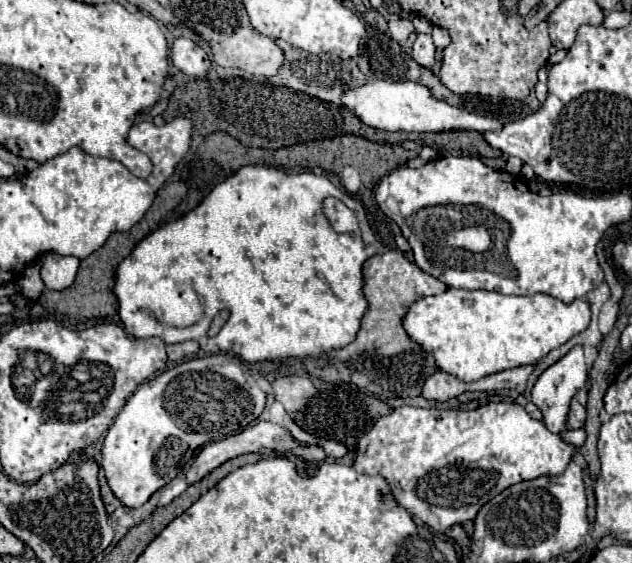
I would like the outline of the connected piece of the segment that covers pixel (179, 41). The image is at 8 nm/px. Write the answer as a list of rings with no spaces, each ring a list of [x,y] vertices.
[[[179,36],[173,40],[171,60],[181,72],[185,72],[187,76],[195,76],[195,78],[205,76],[211,68],[211,60],[205,54],[205,50],[185,36]]]

